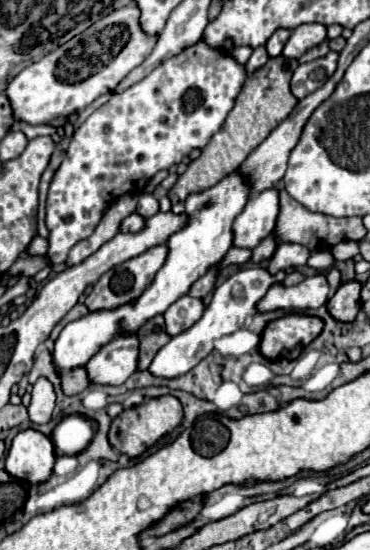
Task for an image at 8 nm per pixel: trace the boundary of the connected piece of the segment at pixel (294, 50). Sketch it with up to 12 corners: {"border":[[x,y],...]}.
{"border":[[305,23],[291,31],[283,55],[299,59],[327,39],[327,27]]}

